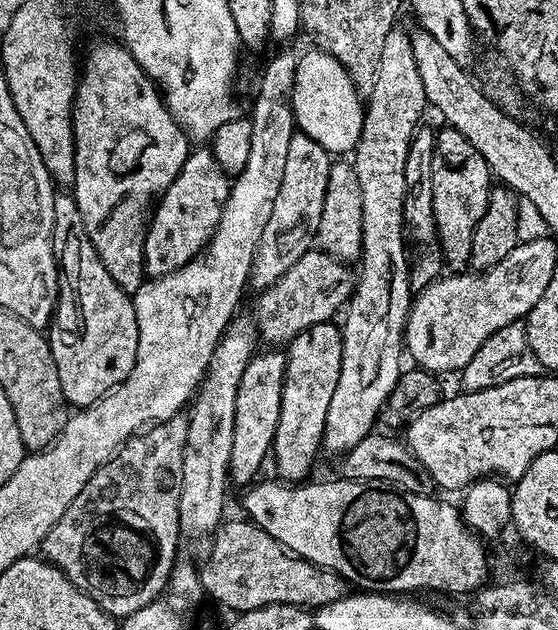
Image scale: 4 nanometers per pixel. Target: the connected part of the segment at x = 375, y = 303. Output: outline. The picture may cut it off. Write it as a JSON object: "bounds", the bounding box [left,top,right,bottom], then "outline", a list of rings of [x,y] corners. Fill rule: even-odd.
{"bounds":[323,26,428,458],"outline":[[[393,26],[390,34],[386,34],[386,42],[382,45],[382,58],[378,62],[378,78],[374,82],[374,90],[366,97],[366,107],[364,109],[364,125],[362,134],[354,149],[354,167],[358,174],[358,186],[362,186],[362,250],[358,261],[358,279],[354,284],[352,299],[346,305],[346,311],[342,319],[342,374],[338,374],[338,386],[334,386],[334,398],[330,398],[330,410],[326,410],[326,426],[324,427],[323,451],[333,452],[336,458],[343,457],[344,453],[351,448],[358,446],[362,438],[366,438],[373,431],[372,427],[377,427],[378,417],[384,408],[385,402],[390,398],[394,386],[398,382],[402,365],[400,365],[400,352],[402,356],[402,345],[404,343],[404,326],[408,321],[408,312],[412,309],[414,299],[414,289],[410,283],[410,252],[404,249],[406,244],[406,225],[404,223],[404,199],[406,198],[406,158],[410,150],[410,142],[414,138],[417,128],[421,127],[424,116],[424,108],[428,104],[426,90],[422,90],[422,77],[418,74],[418,62],[414,62],[414,46],[412,45],[411,35],[403,32],[400,26]]]}

